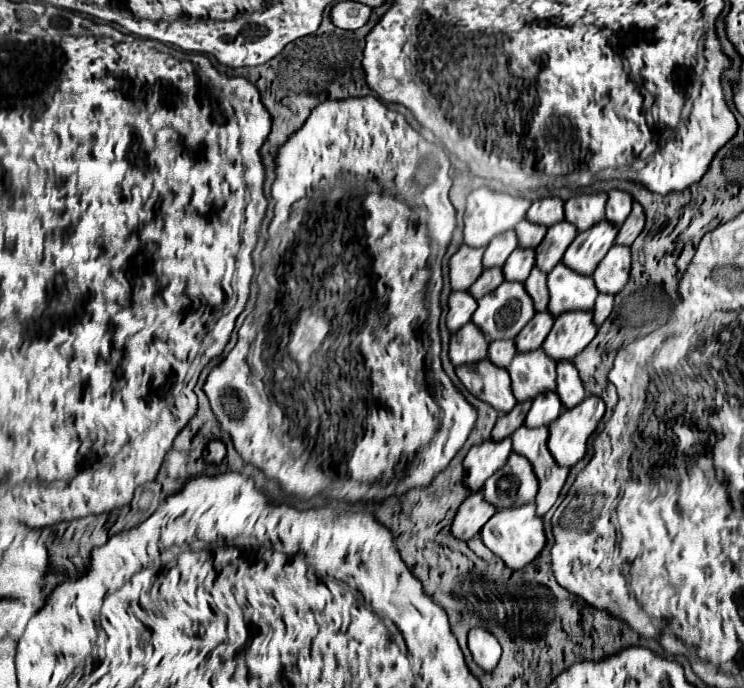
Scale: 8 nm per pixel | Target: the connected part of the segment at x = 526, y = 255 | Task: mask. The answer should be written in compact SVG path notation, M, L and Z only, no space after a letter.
M517 248L509 260L501 266L501 272L505 272L505 282L521 282L529 276L531 268L535 264L535 250L523 250Z

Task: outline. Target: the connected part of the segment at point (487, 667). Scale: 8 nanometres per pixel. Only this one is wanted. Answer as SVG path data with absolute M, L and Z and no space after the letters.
M473 628L469 632L469 650L477 666L485 672L491 672L501 658L501 646L497 638L483 628Z

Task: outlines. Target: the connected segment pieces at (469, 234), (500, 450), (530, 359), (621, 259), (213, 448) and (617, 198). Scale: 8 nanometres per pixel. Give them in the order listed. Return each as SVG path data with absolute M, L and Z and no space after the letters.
M489 188L473 190L467 196L465 214L463 214L463 242L471 248L485 248L491 242L491 238L495 238L507 230L513 230L517 226L517 222L521 222L525 218L525 212L529 206L531 206L529 200L513 198L503 192L493 192Z
M505 438L501 442L487 440L483 444L473 446L463 460L463 466L465 466L463 484L465 484L465 488L471 494L481 492L485 480L505 466L509 454L511 454L511 440L509 438Z
M541 348L533 352L519 352L507 368L515 400L525 402L533 400L533 396L541 392L555 390L555 366L557 362Z
M613 246L593 272L593 282L601 294L617 294L629 280L631 250L629 246Z
M211 440L203 450L203 458L209 464L219 464L225 458L225 444L221 440Z
M611 190L607 198L605 220L609 220L613 226L621 226L629 216L629 212L631 212L631 196L621 190Z

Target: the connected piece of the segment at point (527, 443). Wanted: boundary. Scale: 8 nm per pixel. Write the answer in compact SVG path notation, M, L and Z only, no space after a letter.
M521 426L511 434L513 452L525 456L531 462L533 472L537 474L539 480L539 492L535 500L537 516L545 516L549 512L549 508L559 498L559 492L569 474L569 468L559 466L549 454L547 436L549 436L547 428L527 428L527 426Z

